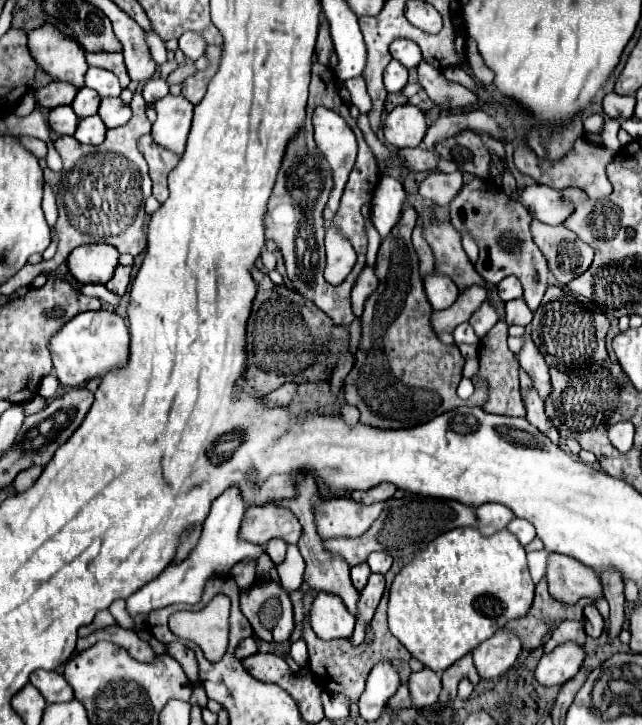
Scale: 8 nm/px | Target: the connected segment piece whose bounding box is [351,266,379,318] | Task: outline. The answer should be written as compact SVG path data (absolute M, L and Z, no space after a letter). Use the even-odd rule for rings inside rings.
M363 268L363 272L359 274L359 280L351 292L351 302L353 302L353 314L359 318L363 312L363 302L367 300L367 296L375 290L375 284L379 284L373 268Z

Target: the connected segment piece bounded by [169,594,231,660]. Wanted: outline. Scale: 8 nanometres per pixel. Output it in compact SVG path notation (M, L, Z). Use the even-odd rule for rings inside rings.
M219 594L201 610L175 612L169 620L169 628L175 636L195 642L207 660L219 660L227 650L230 607L230 599L225 594Z

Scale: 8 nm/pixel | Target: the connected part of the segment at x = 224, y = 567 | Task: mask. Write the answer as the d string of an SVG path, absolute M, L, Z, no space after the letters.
M237 486L227 488L213 504L211 504L211 512L207 516L207 520L203 522L203 534L199 538L199 544L193 548L193 552L179 564L167 566L159 578L147 582L143 588L139 588L139 592L131 594L127 598L127 612L129 616L137 616L137 614L149 614L151 610L157 608L165 608L169 604L175 602L185 602L185 604L197 604L205 582L213 576L227 576L229 570L245 558L259 558L265 550L263 546L257 544L249 544L239 540L239 526L243 520L243 512L245 512L245 502L241 498L241 490Z

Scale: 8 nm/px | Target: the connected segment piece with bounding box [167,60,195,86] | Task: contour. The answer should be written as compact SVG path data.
M187 60L187 64L185 64L185 68L177 68L177 70L173 70L169 76L167 76L167 84L171 86L171 84L181 84L187 76L191 76L195 72L195 64L191 62L191 60Z

